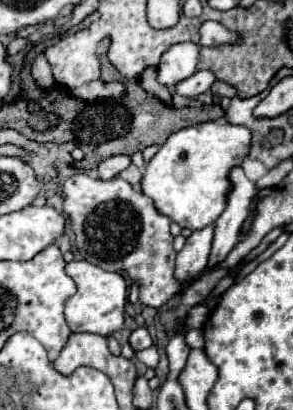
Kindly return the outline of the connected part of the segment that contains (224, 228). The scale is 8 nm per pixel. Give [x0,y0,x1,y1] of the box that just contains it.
[208,167,256,267]

